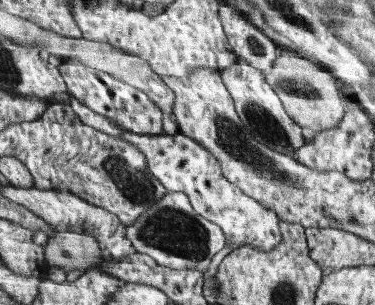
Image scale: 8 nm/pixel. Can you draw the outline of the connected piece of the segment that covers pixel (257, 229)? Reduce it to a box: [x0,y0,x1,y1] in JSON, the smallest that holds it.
[123,131,285,252]

